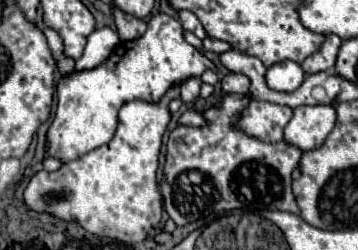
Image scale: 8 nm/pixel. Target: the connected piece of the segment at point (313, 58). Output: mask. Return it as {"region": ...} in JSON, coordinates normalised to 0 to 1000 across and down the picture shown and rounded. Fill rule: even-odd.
{"region":[[[916,140],[911,164],[899,172],[894,204],[883,204],[877,220],[866,220],[844,252],[849,292],[872,300],[872,292],[888,292],[888,284],[927,284],[927,268],[939,252],[939,220],[944,220],[950,180],[955,180],[955,156],[944,140]]]}

